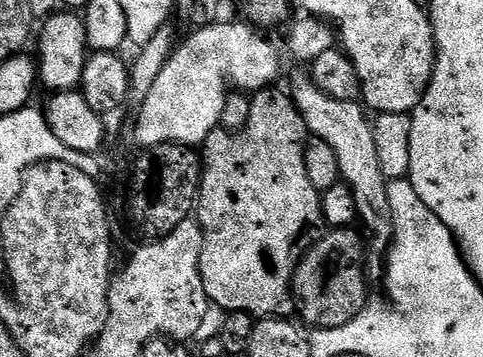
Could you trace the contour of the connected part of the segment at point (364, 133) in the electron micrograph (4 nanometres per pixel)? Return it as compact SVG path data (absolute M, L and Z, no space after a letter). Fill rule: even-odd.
M314 80L299 81L293 88L293 96L295 106L301 111L301 115L305 119L308 130L314 136L325 139L336 153L339 160L339 173L345 184L351 189L351 194L355 200L355 212L358 220L364 221L377 236L386 238L392 232L391 228L391 212L389 211L389 199L387 198L387 181L385 180L382 169L379 166L377 157L377 148L374 142L374 131L372 122L367 121L367 117L363 114L364 106L358 100L342 101L333 95L319 88Z

